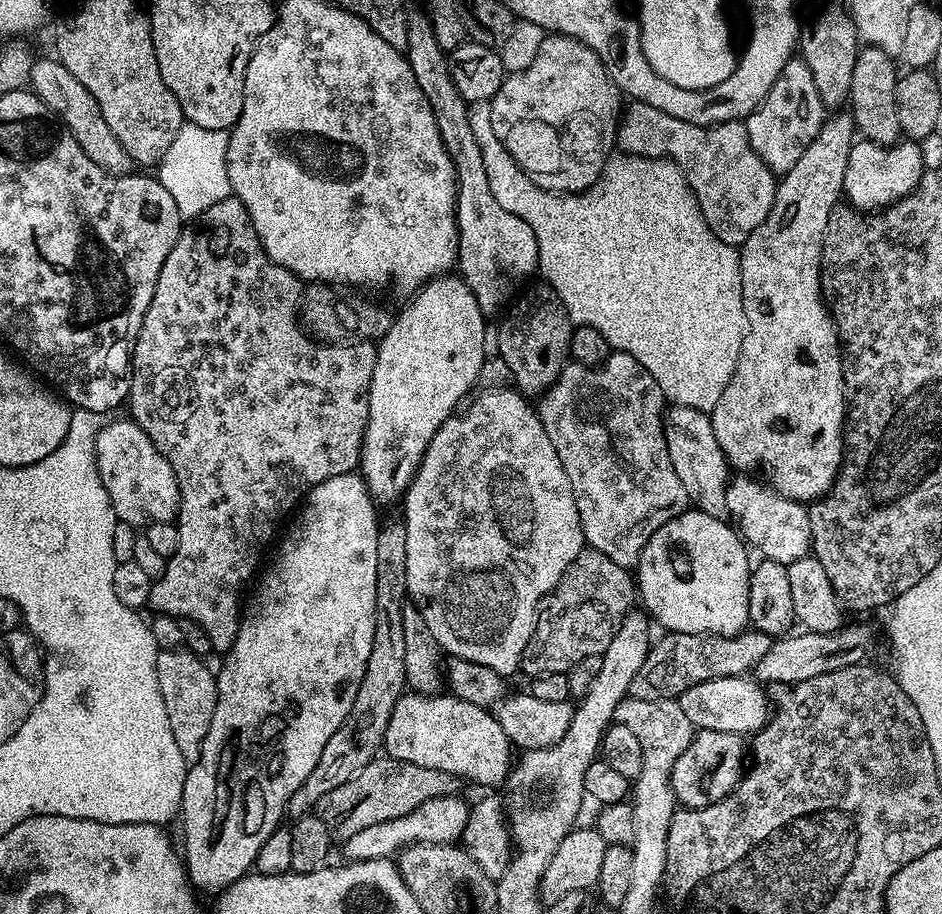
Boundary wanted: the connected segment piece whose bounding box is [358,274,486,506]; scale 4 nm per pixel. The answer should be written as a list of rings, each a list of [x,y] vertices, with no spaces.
[[[445,274],[430,280],[409,300],[412,301],[400,313],[395,313],[390,330],[379,341],[368,391],[368,425],[364,431],[364,441],[360,443],[358,472],[363,476],[373,501],[380,506],[392,504],[395,500],[396,503],[403,501],[434,434],[438,434],[442,422],[449,420],[461,407],[460,399],[472,387],[477,387],[486,359],[486,317],[459,275]]]

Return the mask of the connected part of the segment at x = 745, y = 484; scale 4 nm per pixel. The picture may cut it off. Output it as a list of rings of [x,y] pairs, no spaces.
[[[736,479],[728,485],[726,504],[731,519],[738,525],[741,537],[753,549],[756,547],[761,552],[759,555],[765,560],[789,565],[809,555],[812,535],[808,508],[801,501],[788,500],[785,496],[775,495],[773,489],[765,486],[759,479]]]

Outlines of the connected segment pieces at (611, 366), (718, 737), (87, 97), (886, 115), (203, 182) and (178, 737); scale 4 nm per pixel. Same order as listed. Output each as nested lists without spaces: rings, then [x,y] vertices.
[[[613,351],[608,359],[599,366],[589,366],[569,362],[560,371],[560,376],[552,383],[551,388],[543,393],[538,404],[538,415],[540,421],[544,423],[546,434],[550,442],[554,442],[554,450],[558,450],[558,462],[562,462],[562,470],[566,470],[566,478],[570,478],[570,490],[574,490],[574,502],[578,506],[578,518],[582,522],[584,531],[584,543],[587,547],[598,550],[610,558],[610,562],[618,562],[618,566],[629,570],[635,569],[640,562],[640,552],[650,542],[654,530],[666,526],[674,517],[680,516],[689,511],[690,501],[686,494],[686,486],[682,486],[682,481],[678,479],[678,474],[674,474],[674,466],[670,462],[670,454],[666,450],[666,438],[664,437],[664,418],[666,415],[666,401],[664,391],[654,382],[650,370],[646,370],[630,354]]]
[[[722,730],[697,731],[693,735],[672,771],[672,789],[684,808],[705,808],[735,790],[746,768],[746,744],[740,740],[737,733]]]
[[[37,59],[32,66],[32,78],[30,81],[31,91],[36,97],[47,106],[50,111],[56,113],[59,121],[64,127],[71,130],[78,146],[102,169],[103,172],[110,172],[113,176],[127,176],[133,171],[134,162],[130,154],[114,138],[110,126],[106,126],[106,118],[102,118],[102,110],[98,110],[98,102],[94,102],[94,94],[66,70],[66,66],[60,63],[59,59],[52,60]]]
[[[861,47],[856,54],[854,74],[850,78],[850,115],[855,131],[872,144],[892,146],[901,139],[896,105],[897,61],[877,48]]]
[[[187,122],[178,130],[174,142],[170,142],[170,150],[166,150],[158,165],[158,179],[166,190],[170,190],[170,198],[174,198],[174,206],[178,206],[181,221],[195,221],[197,216],[210,210],[214,202],[222,202],[231,193],[224,161],[227,149],[227,131],[206,130],[206,126]]]
[[[189,650],[161,652],[158,654],[156,673],[158,690],[162,690],[162,702],[166,702],[166,714],[170,718],[170,730],[178,750],[182,750],[185,764],[191,766],[200,759],[202,744],[210,730],[212,711],[216,705],[216,676]]]

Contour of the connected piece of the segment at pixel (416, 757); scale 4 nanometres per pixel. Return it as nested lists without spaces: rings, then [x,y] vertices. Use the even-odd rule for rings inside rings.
[[[405,694],[394,706],[394,714],[390,714],[390,722],[384,735],[383,751],[393,760],[414,762],[414,766],[426,766],[426,770],[442,770],[457,778],[465,776],[476,784],[503,785],[510,771],[508,748],[510,749],[510,741],[506,738],[500,721],[489,709],[470,706],[470,702],[462,702],[451,694],[435,696]]]

